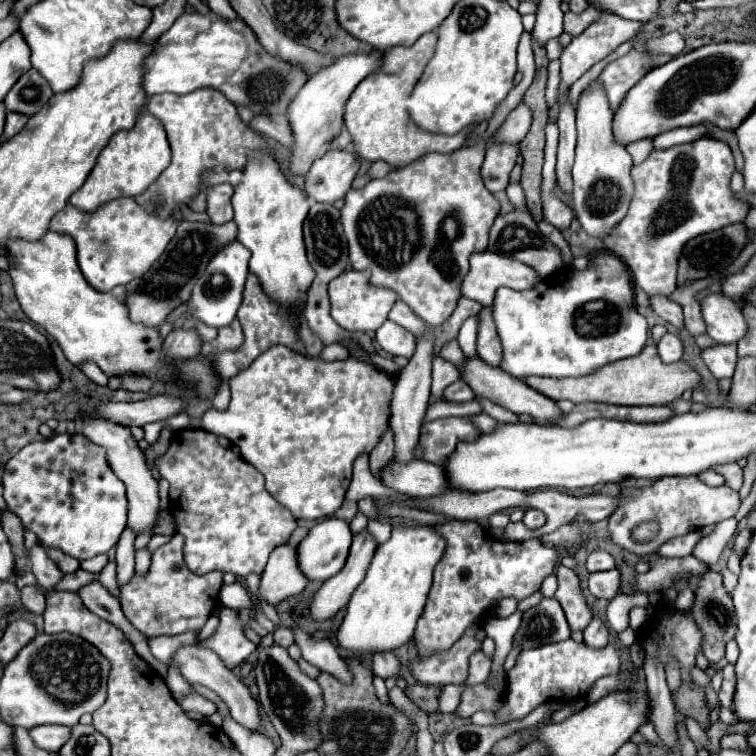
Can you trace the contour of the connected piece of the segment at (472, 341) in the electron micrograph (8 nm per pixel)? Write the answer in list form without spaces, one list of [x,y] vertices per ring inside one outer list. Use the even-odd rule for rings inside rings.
[[[470,316],[462,324],[458,334],[458,344],[466,356],[476,356],[476,324],[478,324],[476,316]]]

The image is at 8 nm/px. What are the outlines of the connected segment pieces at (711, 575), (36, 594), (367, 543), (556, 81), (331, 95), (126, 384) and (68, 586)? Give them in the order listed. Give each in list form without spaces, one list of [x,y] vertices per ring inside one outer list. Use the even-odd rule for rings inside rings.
[[[710,570],[710,572],[704,574],[704,578],[700,580],[700,584],[696,588],[696,600],[694,600],[694,606],[690,610],[694,614],[696,624],[700,626],[702,634],[704,634],[704,642],[702,642],[704,656],[712,664],[718,664],[724,658],[726,642],[732,640],[734,634],[736,634],[736,610],[734,610],[734,604],[732,604],[732,596],[724,590],[720,572]]]
[[[24,586],[22,604],[26,610],[30,610],[34,614],[42,614],[44,612],[44,594],[38,590],[38,586]]]
[[[362,532],[354,538],[344,568],[336,576],[328,578],[314,594],[310,602],[312,622],[326,622],[348,604],[356,586],[360,584],[360,580],[364,580],[364,572],[368,570],[374,552],[376,540],[368,532]]]
[[[556,60],[556,62],[548,64],[548,82],[546,82],[546,102],[548,102],[548,106],[554,104],[558,86],[560,86],[560,62]]]
[[[342,56],[332,66],[322,68],[316,76],[312,76],[300,92],[288,104],[288,124],[294,136],[294,146],[290,154],[290,172],[294,176],[306,176],[312,162],[324,156],[330,150],[330,142],[340,134],[344,124],[344,106],[352,94],[352,90],[372,74],[380,64],[378,56]]]
[[[114,376],[108,382],[110,390],[130,390],[130,392],[148,392],[152,386],[152,380],[146,376]]]
[[[78,570],[78,572],[72,572],[72,574],[66,574],[62,578],[62,582],[56,586],[58,590],[72,590],[72,592],[78,592],[80,588],[84,588],[86,584],[90,582],[96,582],[98,580],[98,574],[92,574],[92,572],[86,572],[86,570]]]

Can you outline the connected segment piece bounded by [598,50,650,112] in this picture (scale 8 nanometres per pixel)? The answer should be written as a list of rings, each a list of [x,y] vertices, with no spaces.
[[[630,50],[626,56],[618,58],[616,62],[608,64],[604,72],[598,76],[608,92],[608,100],[612,104],[612,110],[620,106],[620,100],[626,96],[626,92],[650,70],[650,54]]]

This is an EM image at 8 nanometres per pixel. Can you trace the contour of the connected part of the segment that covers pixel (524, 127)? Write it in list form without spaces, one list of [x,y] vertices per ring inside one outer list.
[[[522,102],[518,104],[500,126],[500,130],[492,136],[492,142],[522,142],[532,124],[532,110]]]

